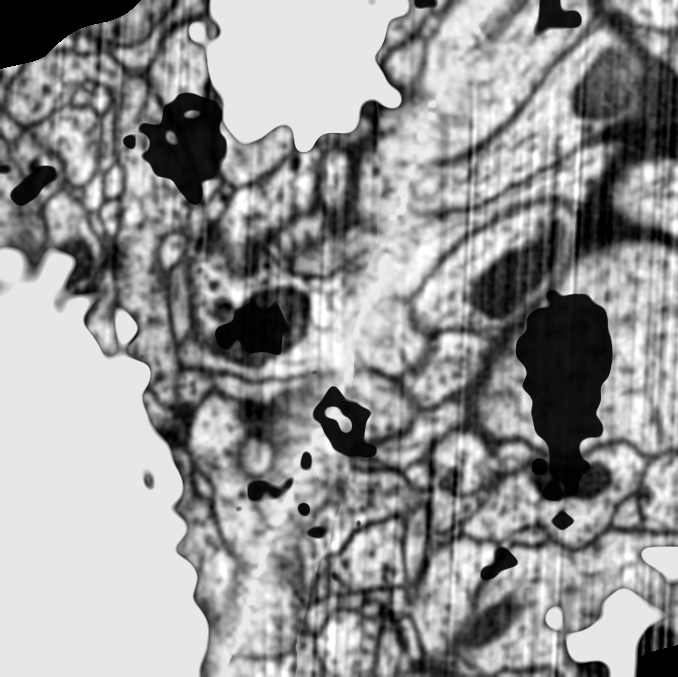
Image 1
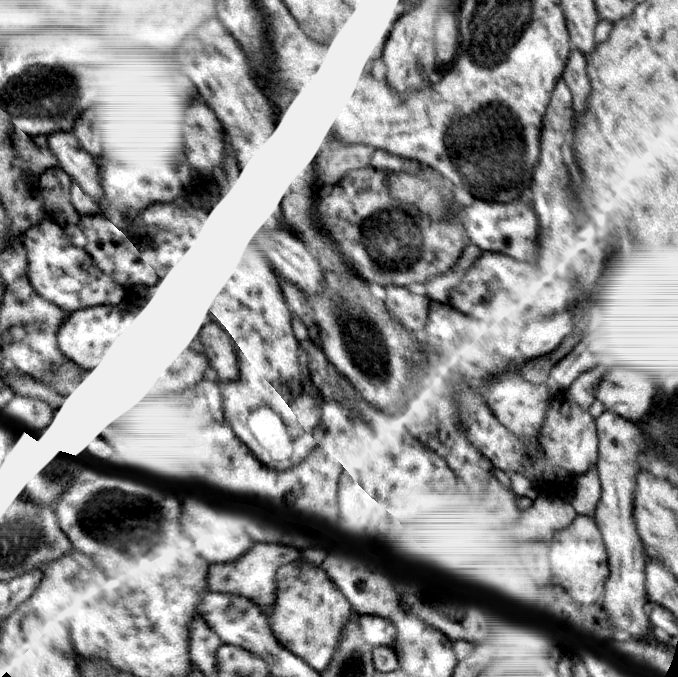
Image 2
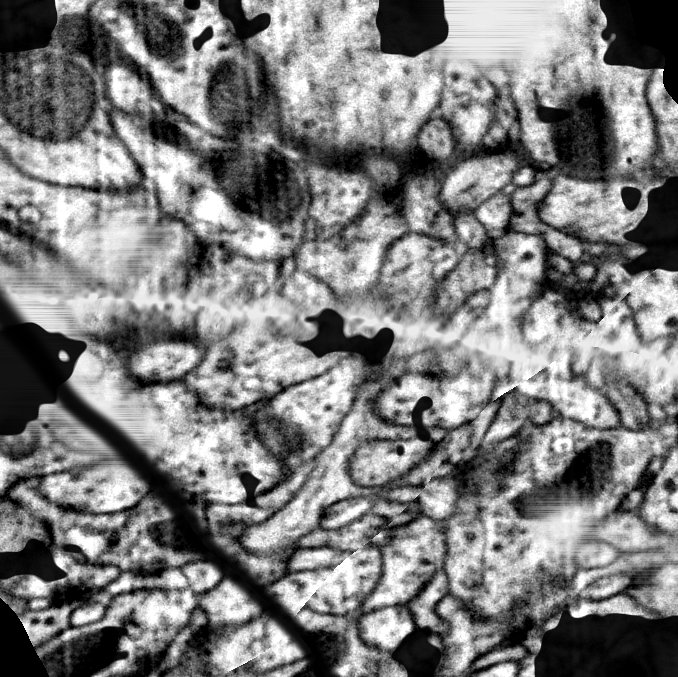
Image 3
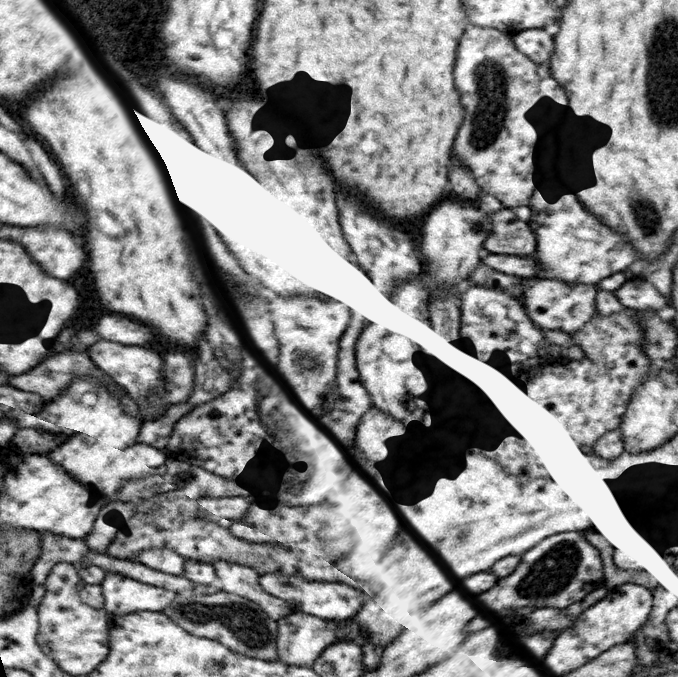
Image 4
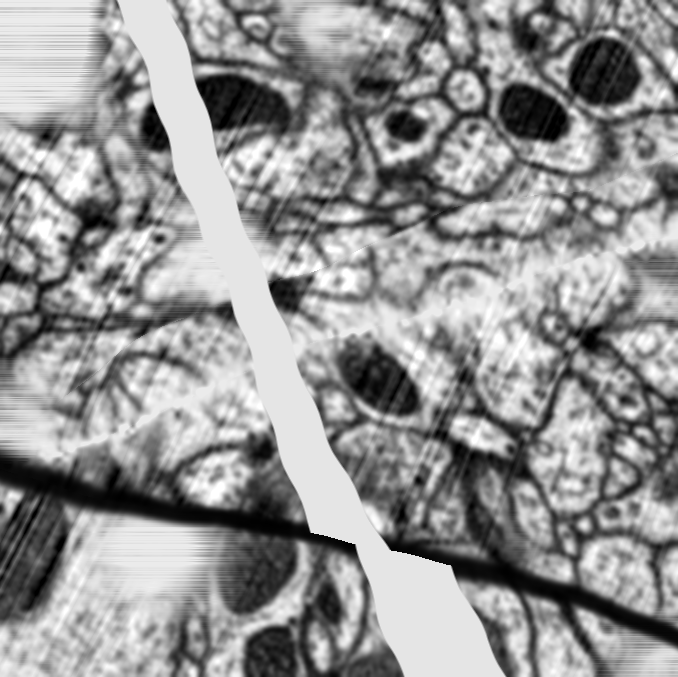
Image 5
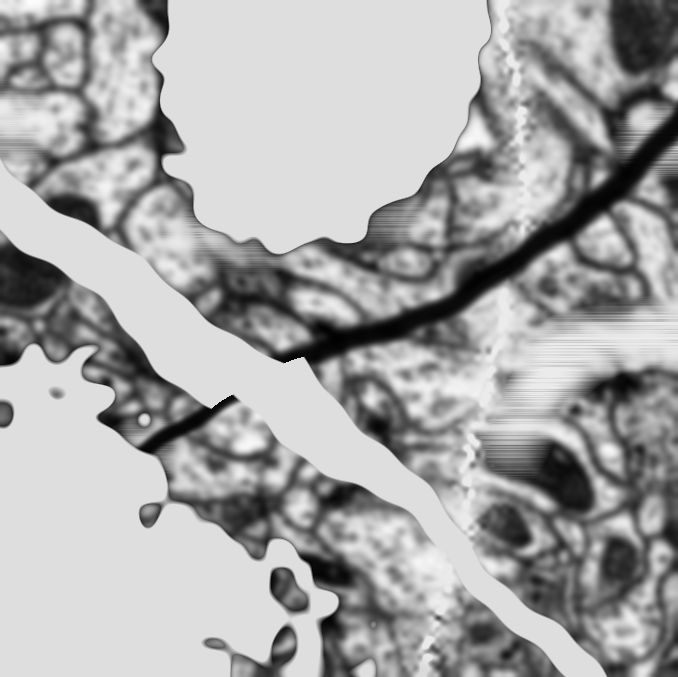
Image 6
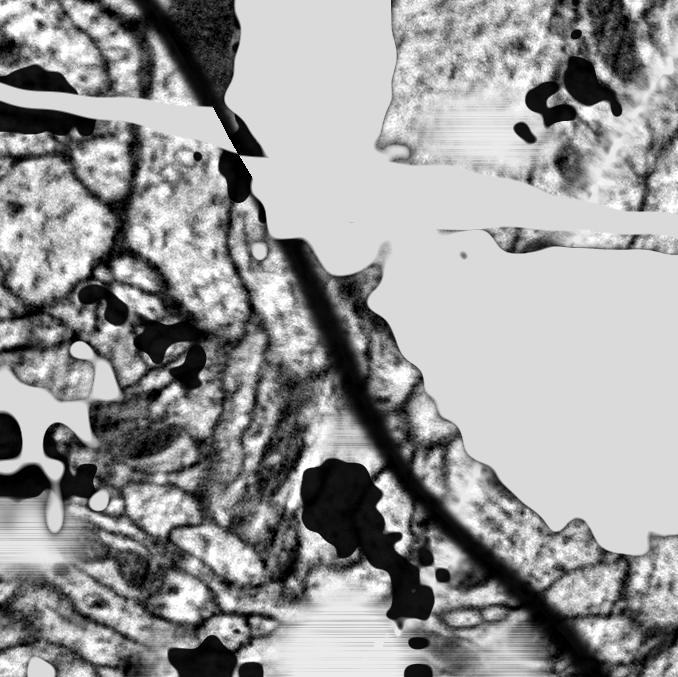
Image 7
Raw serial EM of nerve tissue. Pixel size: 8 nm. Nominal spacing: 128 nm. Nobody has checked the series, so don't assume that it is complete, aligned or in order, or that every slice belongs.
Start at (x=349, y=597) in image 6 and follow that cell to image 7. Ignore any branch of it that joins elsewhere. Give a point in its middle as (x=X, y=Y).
(x=181, y=600)

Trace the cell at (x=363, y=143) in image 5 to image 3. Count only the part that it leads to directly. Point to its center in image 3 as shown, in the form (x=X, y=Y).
(x=439, y=498)

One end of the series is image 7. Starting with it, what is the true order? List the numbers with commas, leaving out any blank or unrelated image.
7, 4, 1, 3, 5, 2, 6

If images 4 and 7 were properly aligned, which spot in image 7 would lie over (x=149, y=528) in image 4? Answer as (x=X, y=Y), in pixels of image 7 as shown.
(x=80, y=452)

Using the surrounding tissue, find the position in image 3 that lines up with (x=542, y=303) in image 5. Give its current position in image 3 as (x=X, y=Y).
(x=205, y=482)

